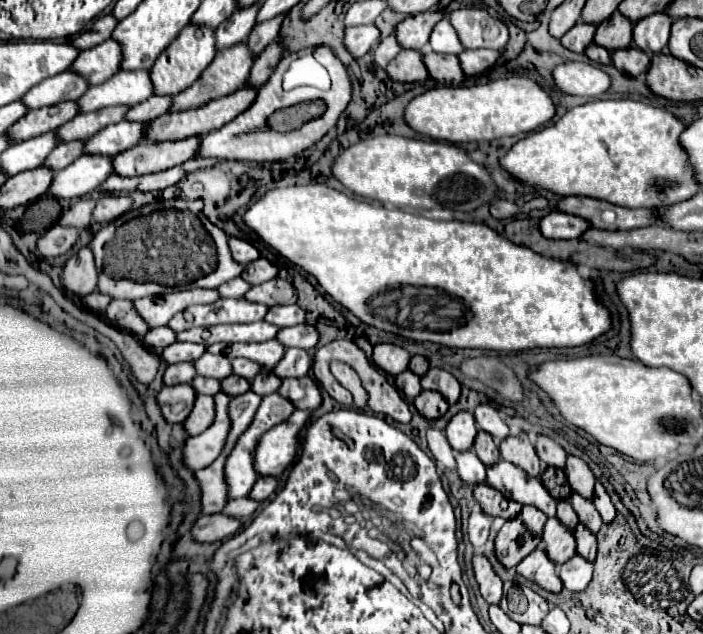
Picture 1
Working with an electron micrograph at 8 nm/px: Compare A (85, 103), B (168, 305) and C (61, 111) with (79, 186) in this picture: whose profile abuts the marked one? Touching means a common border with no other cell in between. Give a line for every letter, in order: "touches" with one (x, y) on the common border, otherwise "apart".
A: apart
B: apart
C: apart

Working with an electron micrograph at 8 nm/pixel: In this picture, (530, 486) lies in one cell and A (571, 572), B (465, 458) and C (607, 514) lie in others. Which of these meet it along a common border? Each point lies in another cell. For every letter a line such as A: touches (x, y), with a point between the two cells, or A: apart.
A: apart
B: touches (486, 473)
C: apart

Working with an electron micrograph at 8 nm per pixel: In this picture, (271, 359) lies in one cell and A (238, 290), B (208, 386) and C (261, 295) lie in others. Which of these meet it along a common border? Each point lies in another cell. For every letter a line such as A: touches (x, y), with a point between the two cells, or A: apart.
A: apart
B: apart
C: apart

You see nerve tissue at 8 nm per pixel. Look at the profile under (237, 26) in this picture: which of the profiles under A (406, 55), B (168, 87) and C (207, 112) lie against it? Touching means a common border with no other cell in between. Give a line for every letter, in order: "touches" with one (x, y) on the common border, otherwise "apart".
A: apart
B: touches (214, 40)
C: apart

